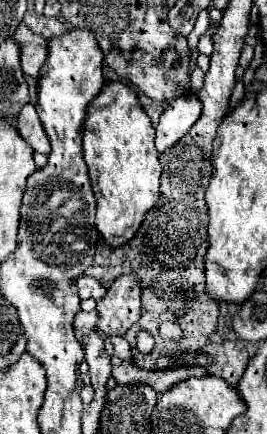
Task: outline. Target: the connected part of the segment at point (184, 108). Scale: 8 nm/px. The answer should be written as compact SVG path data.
M190 93L170 99L156 127L156 149L164 153L176 141L180 141L188 133L188 129L198 121L200 113L202 113L202 105L198 97Z

